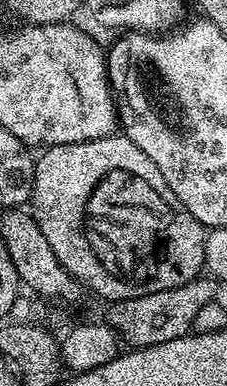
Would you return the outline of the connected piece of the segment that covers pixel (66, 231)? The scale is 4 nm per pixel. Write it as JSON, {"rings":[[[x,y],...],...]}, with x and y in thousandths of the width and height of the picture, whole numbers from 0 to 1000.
{"rings":[[[564,350],[515,352],[441,355],[366,370],[220,376],[185,394],[198,396],[185,407],[159,409],[145,430],[137,549],[172,578],[172,598],[189,598],[207,630],[225,630],[225,650],[242,650],[242,671],[260,671],[269,689],[357,731],[388,756],[396,749],[401,756],[432,759],[463,785],[595,775],[612,764],[683,764],[683,754],[736,754],[753,744],[789,744],[806,733],[890,715],[903,697],[907,585],[881,583],[859,567],[859,557],[841,557],[841,547],[824,547],[824,536],[806,536],[806,526],[771,505],[771,495],[753,495],[736,464],[718,464],[718,443],[700,443],[700,433],[683,433],[683,422],[665,422],[665,412],[648,412],[648,402],[630,402],[630,391],[612,391],[612,381],[595,381],[595,370]]]}

